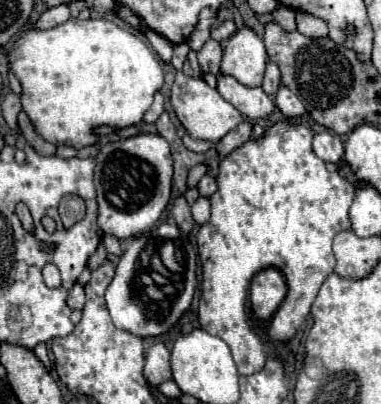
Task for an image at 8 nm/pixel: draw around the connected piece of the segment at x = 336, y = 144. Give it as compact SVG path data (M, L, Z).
M322 132L314 136L314 154L326 163L339 163L344 158L344 144L340 136Z

